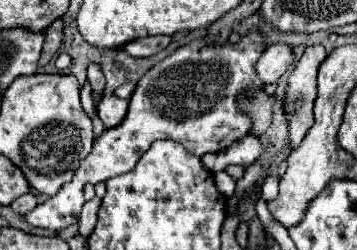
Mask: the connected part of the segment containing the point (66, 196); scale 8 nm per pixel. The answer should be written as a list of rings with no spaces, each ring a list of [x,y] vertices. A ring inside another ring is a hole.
[[[250,32],[238,44],[210,46],[204,40],[194,40],[166,56],[138,82],[130,96],[126,118],[94,140],[92,152],[84,158],[78,174],[74,174],[74,182],[62,186],[56,196],[38,204],[36,210],[24,218],[32,226],[52,232],[76,224],[86,202],[82,192],[86,180],[102,182],[130,172],[154,140],[168,138],[182,144],[190,154],[204,156],[208,152],[226,150],[232,142],[244,138],[250,130],[250,120],[236,108],[234,98],[244,88],[264,88],[258,76],[254,76],[254,62],[264,48],[260,34]]]

